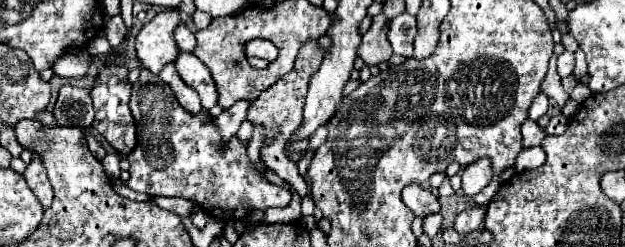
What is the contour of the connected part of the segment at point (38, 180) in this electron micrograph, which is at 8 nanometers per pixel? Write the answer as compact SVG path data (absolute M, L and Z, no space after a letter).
M33 153L33 159L31 163L27 165L25 173L23 173L29 189L39 197L41 205L43 207L49 207L51 201L53 201L53 189L51 189L51 183L47 179L47 173L45 173L45 167L41 163L41 159Z

